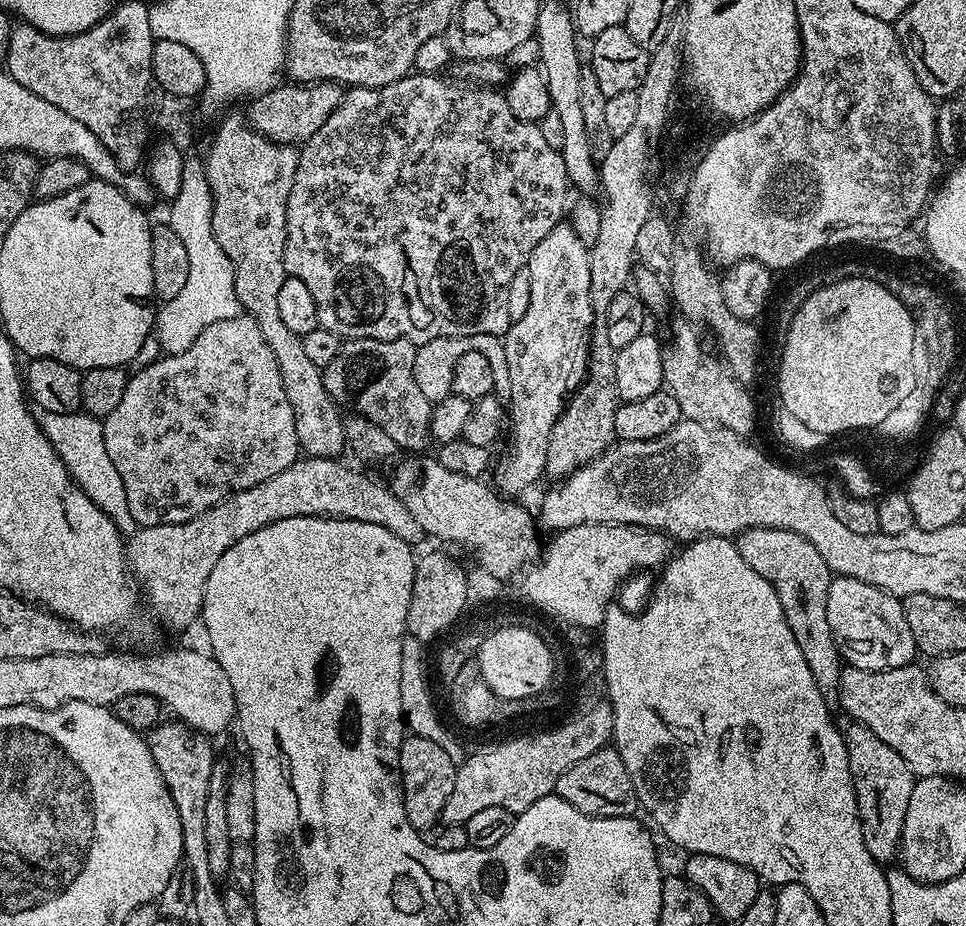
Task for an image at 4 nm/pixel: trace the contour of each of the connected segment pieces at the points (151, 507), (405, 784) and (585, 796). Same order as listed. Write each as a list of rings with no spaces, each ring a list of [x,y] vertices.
[[[241,314],[234,318],[226,318],[222,322],[214,322],[214,326],[206,326],[206,330],[202,330],[202,334],[198,334],[198,338],[194,338],[194,342],[190,346],[190,350],[182,350],[173,356],[164,354],[152,361],[151,364],[145,364],[137,367],[137,372],[133,371],[126,382],[126,391],[122,393],[121,400],[118,401],[118,407],[110,410],[108,416],[103,417],[102,427],[104,430],[104,450],[103,455],[110,458],[110,462],[114,462],[114,466],[118,470],[118,478],[122,478],[122,486],[126,486],[126,506],[130,506],[130,518],[134,518],[134,522],[140,528],[149,528],[150,526],[158,526],[159,524],[181,524],[190,518],[194,518],[198,514],[202,514],[208,508],[212,508],[216,504],[221,504],[228,496],[233,496],[235,492],[242,490],[250,490],[250,486],[258,486],[258,482],[266,482],[266,478],[274,478],[274,474],[282,474],[282,470],[286,470],[286,466],[290,466],[296,460],[301,459],[302,449],[298,442],[298,434],[294,430],[294,410],[290,406],[290,402],[286,399],[286,390],[282,390],[282,374],[278,370],[278,362],[274,358],[274,350],[270,350],[270,346],[266,344],[266,338],[262,336],[262,330],[258,328],[258,322],[254,322],[254,318],[247,314]]]
[[[413,734],[405,735],[400,747],[400,785],[406,806],[406,818],[410,818],[410,826],[424,834],[427,828],[435,829],[440,824],[442,806],[450,799],[454,790],[454,778],[457,765],[450,760],[450,755],[435,742]]]
[[[614,746],[600,748],[594,754],[589,754],[582,761],[570,766],[557,778],[554,792],[566,802],[570,802],[574,810],[582,810],[582,814],[587,816],[614,818],[636,816],[638,812],[638,801],[630,770],[626,770],[626,762],[622,762],[622,754]]]

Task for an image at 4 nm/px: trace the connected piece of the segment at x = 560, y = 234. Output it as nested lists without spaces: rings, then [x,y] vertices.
[[[561,222],[554,226],[554,230],[550,230],[550,234],[546,234],[546,238],[542,238],[542,242],[538,242],[538,246],[534,246],[534,250],[530,254],[526,265],[526,271],[530,278],[530,307],[526,310],[526,314],[522,318],[518,318],[509,323],[507,332],[504,333],[502,339],[504,349],[506,350],[506,370],[510,374],[510,390],[506,394],[507,403],[510,405],[510,432],[512,428],[512,453],[509,454],[508,460],[504,460],[496,468],[496,481],[494,487],[497,492],[508,498],[520,498],[520,495],[535,482],[539,476],[545,475],[544,467],[546,466],[546,446],[550,442],[550,430],[554,430],[554,422],[558,422],[560,415],[564,413],[564,406],[568,403],[569,396],[576,391],[584,382],[584,373],[588,371],[588,346],[592,338],[592,303],[590,302],[590,254],[588,253],[589,245],[582,242],[582,238],[578,238],[578,234],[574,234],[571,223]]]

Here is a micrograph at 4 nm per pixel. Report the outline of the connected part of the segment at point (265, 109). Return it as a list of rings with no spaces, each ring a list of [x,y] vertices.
[[[299,82],[281,83],[255,97],[246,111],[246,119],[252,125],[253,130],[261,132],[267,140],[273,140],[279,144],[303,145],[318,130],[322,130],[322,122],[338,110],[341,98],[344,97],[345,89],[339,84],[321,82],[318,84],[301,84]]]

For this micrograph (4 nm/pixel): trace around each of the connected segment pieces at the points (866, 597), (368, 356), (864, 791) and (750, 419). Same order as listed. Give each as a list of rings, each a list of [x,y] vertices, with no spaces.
[[[836,576],[826,598],[826,618],[830,618],[830,630],[841,657],[851,667],[881,672],[913,663],[916,644],[910,626],[904,621],[900,600],[889,592],[858,582],[858,578]]]
[[[348,340],[334,360],[322,370],[326,390],[337,405],[345,409],[348,407],[357,416],[370,418],[370,422],[382,426],[382,430],[394,438],[397,449],[409,448],[407,451],[412,454],[423,453],[427,449],[424,447],[430,444],[433,405],[433,401],[428,400],[422,390],[418,390],[418,382],[414,382],[416,349],[417,345],[411,340]]]
[[[855,722],[849,723],[849,725],[849,728],[843,729],[846,758],[850,758],[850,778],[854,782],[854,794],[858,802],[858,814],[866,850],[870,850],[870,858],[874,858],[881,866],[888,866],[891,860],[897,859],[902,826],[906,822],[906,806],[910,794],[914,794],[914,786],[918,778],[910,770],[910,766],[904,761],[902,754],[898,754],[898,750],[890,750],[890,746],[886,746],[886,742],[882,742],[882,738],[878,738],[878,734],[874,734],[874,730]]]
[[[683,318],[677,321],[672,341],[669,344],[667,341],[664,348],[664,388],[678,402],[683,419],[725,428],[745,438],[751,437],[756,428],[756,404],[748,393],[749,389],[731,374],[726,374],[719,363],[708,364],[700,336],[696,333],[699,331]]]

